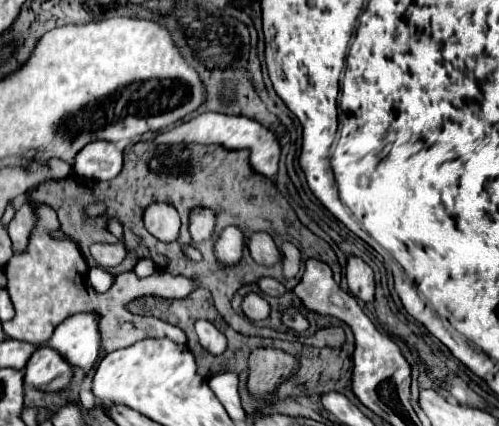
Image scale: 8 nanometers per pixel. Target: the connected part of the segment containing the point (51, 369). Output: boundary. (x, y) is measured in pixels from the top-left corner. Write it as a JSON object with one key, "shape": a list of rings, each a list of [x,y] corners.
{"shape":[[[39,347],[25,365],[25,387],[57,391],[71,379],[69,363],[51,347]]]}

